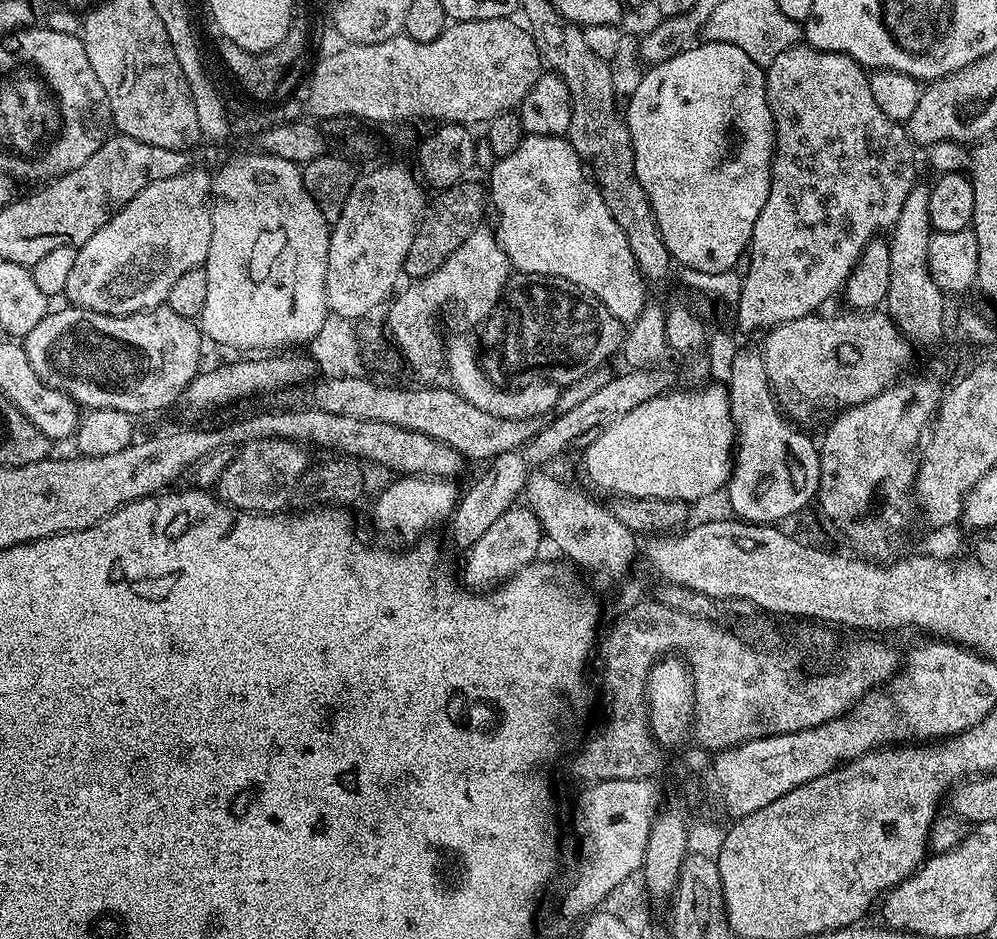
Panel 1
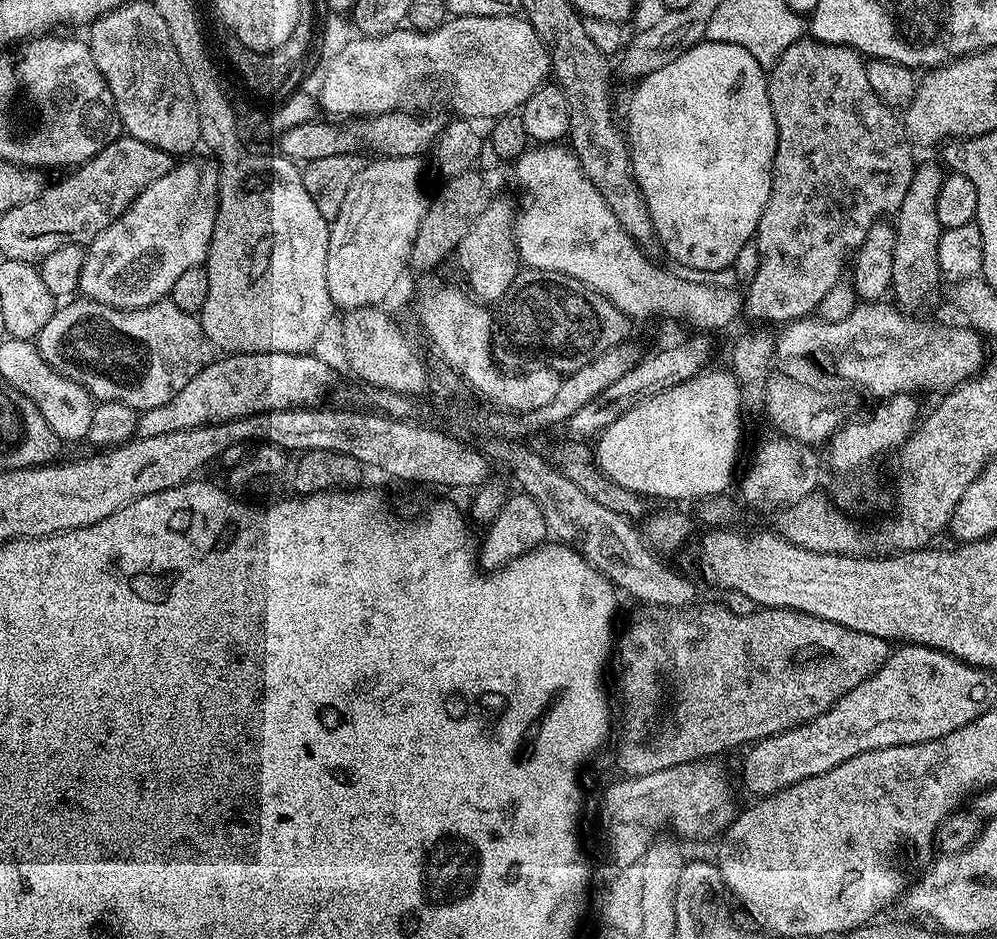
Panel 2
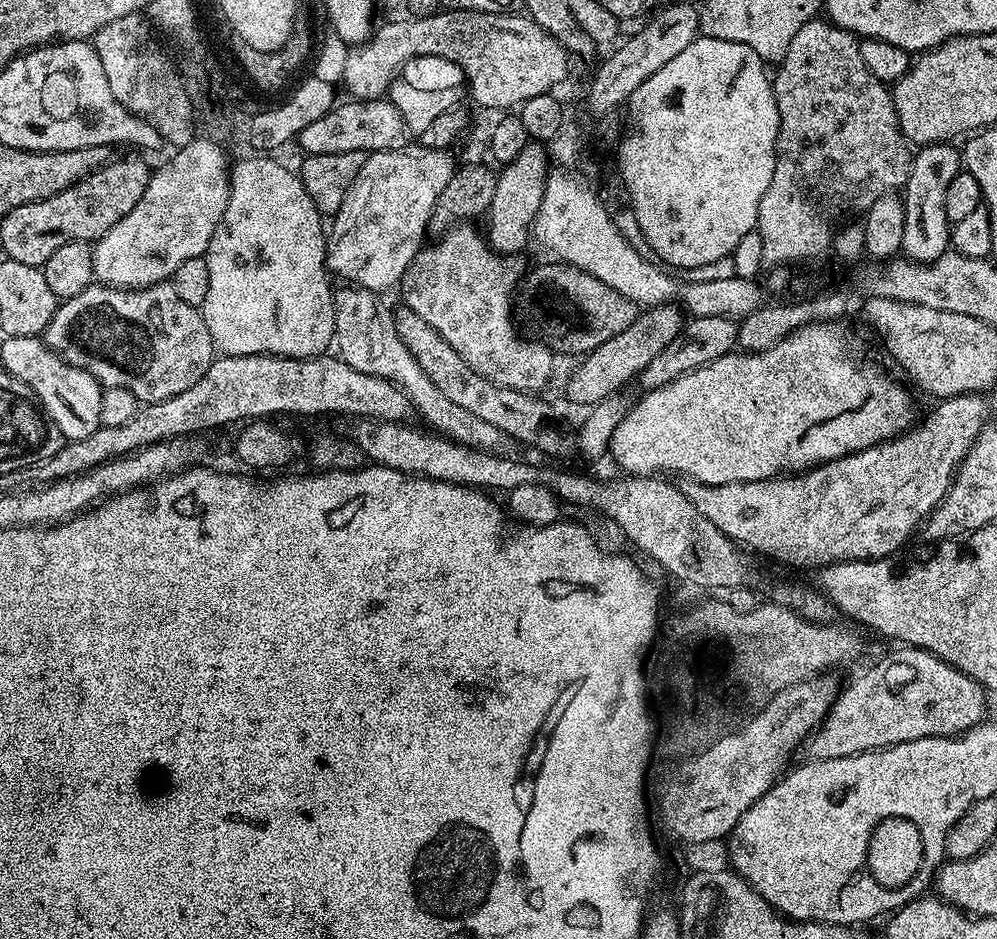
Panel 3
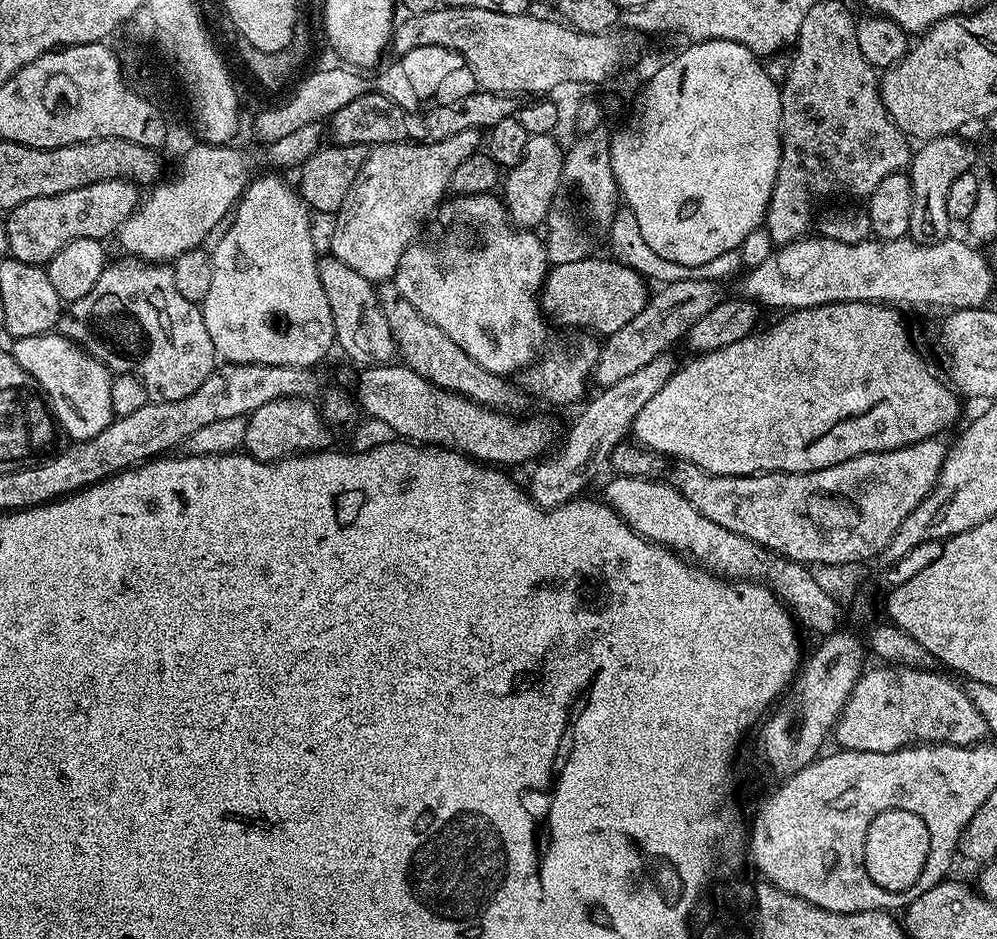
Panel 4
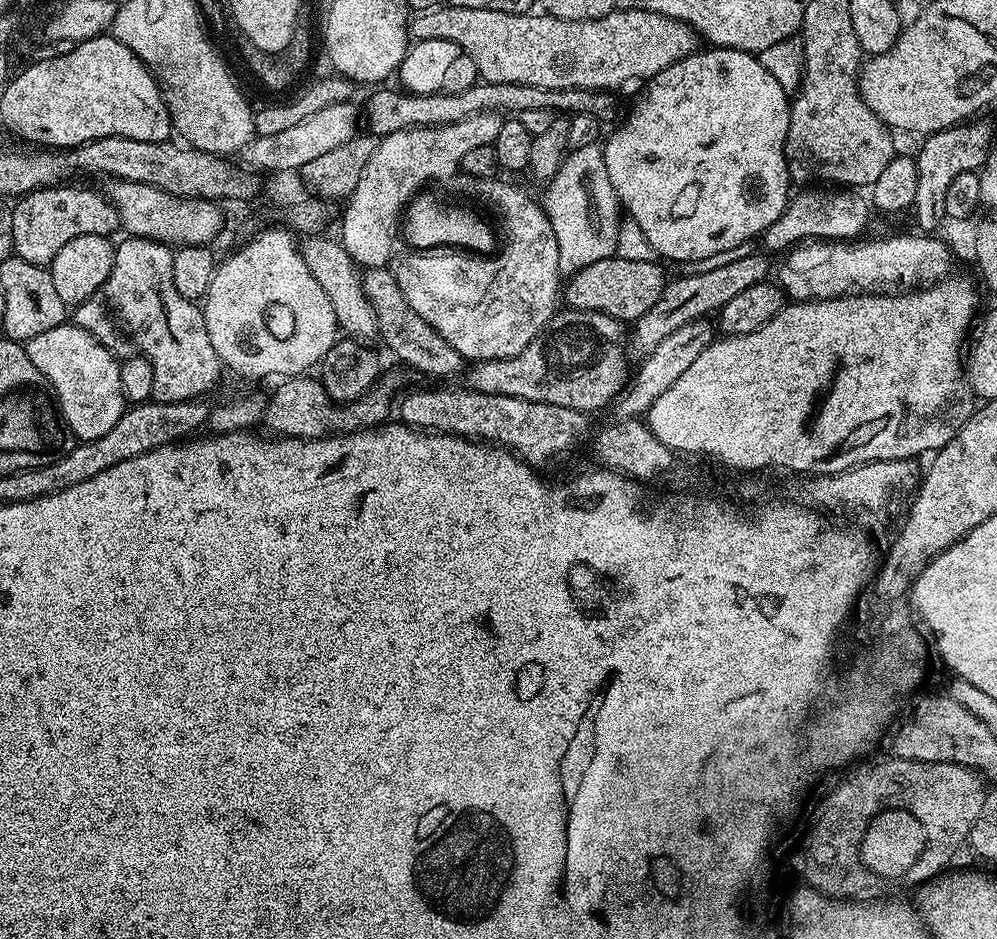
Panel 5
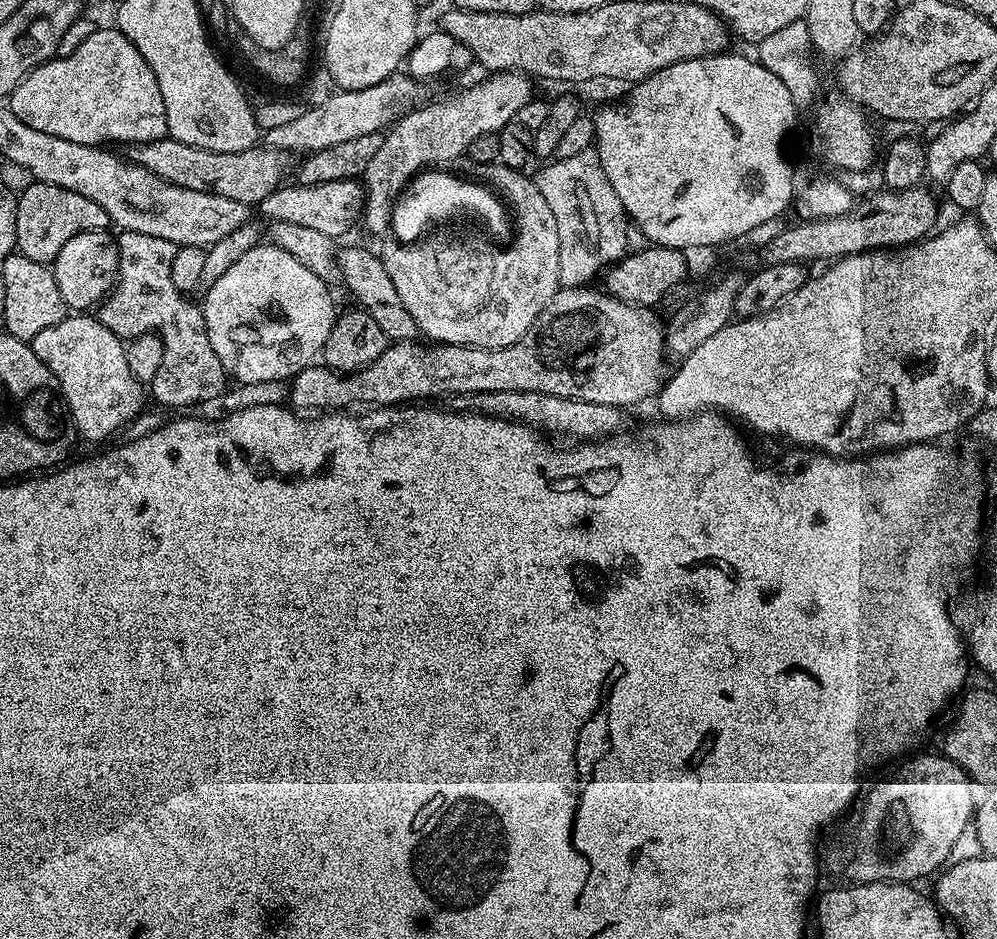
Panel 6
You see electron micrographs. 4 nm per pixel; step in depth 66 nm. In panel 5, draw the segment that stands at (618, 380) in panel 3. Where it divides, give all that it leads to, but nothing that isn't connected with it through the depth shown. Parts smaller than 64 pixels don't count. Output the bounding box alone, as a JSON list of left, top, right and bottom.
[631,254,773,358]

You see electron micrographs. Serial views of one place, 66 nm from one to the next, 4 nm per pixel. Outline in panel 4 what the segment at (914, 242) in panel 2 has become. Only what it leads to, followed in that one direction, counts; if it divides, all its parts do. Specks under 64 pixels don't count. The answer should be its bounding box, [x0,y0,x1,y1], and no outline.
[908,135,976,244]

